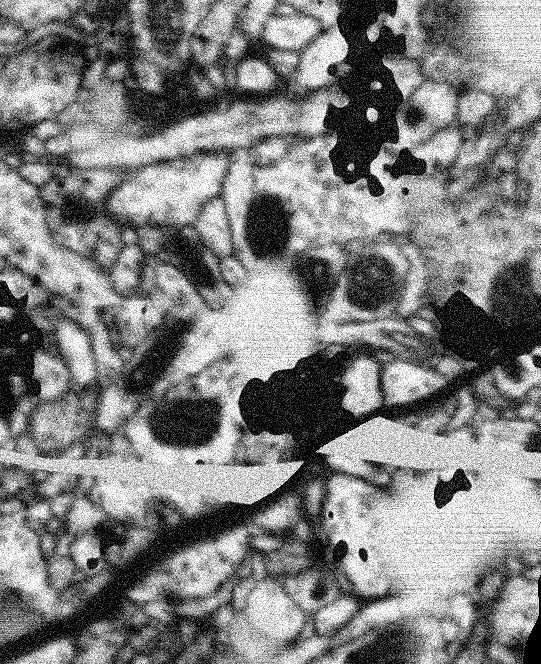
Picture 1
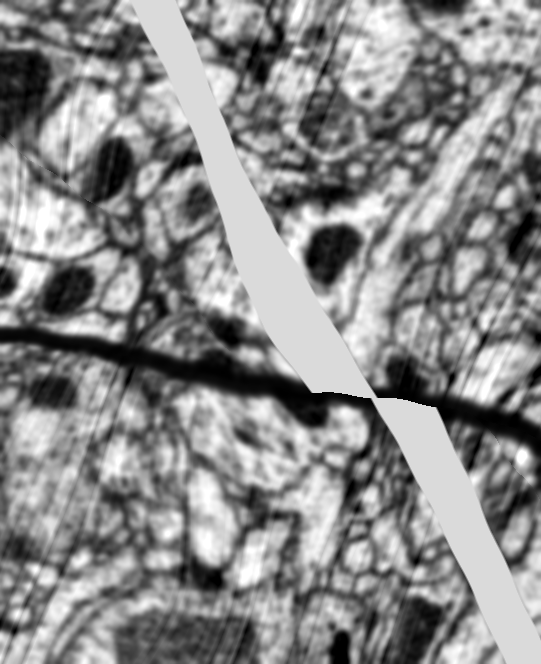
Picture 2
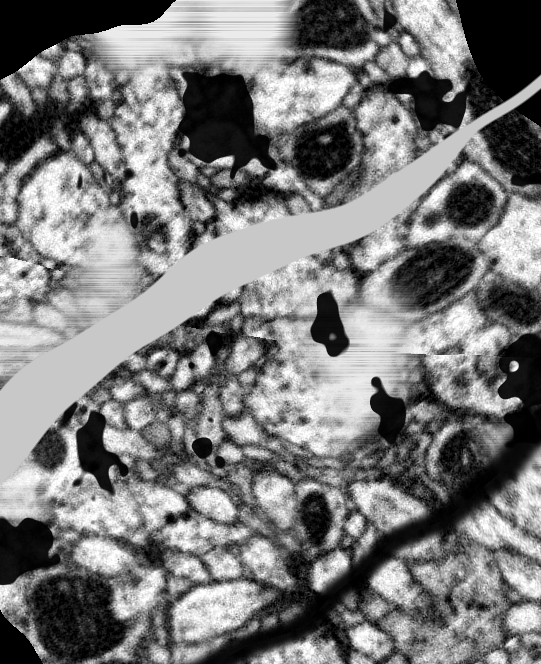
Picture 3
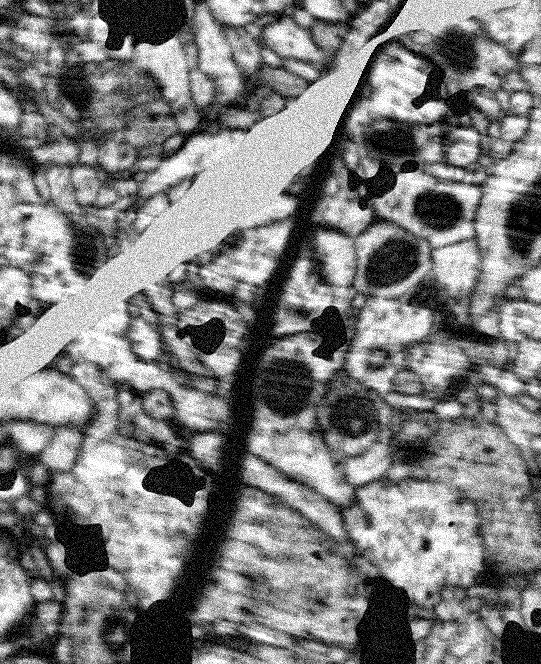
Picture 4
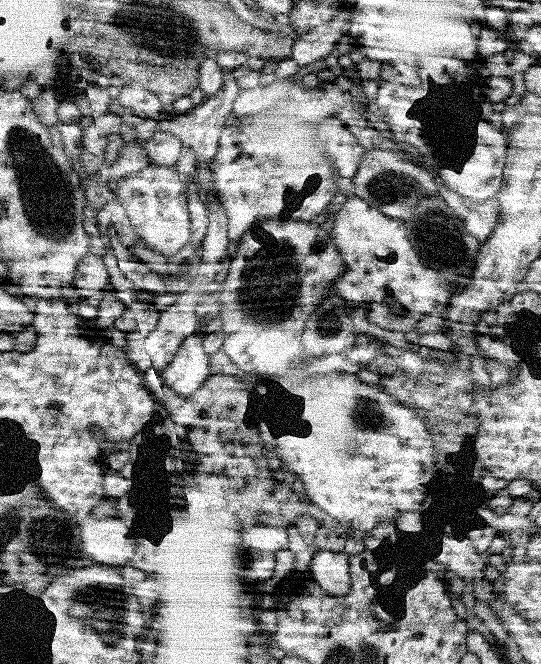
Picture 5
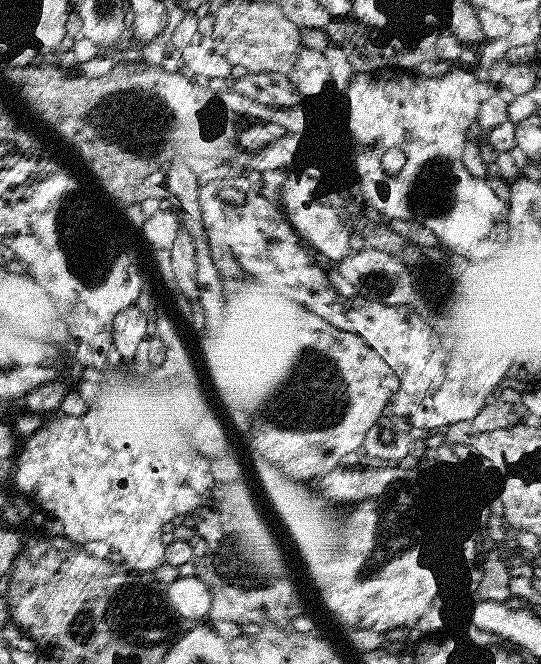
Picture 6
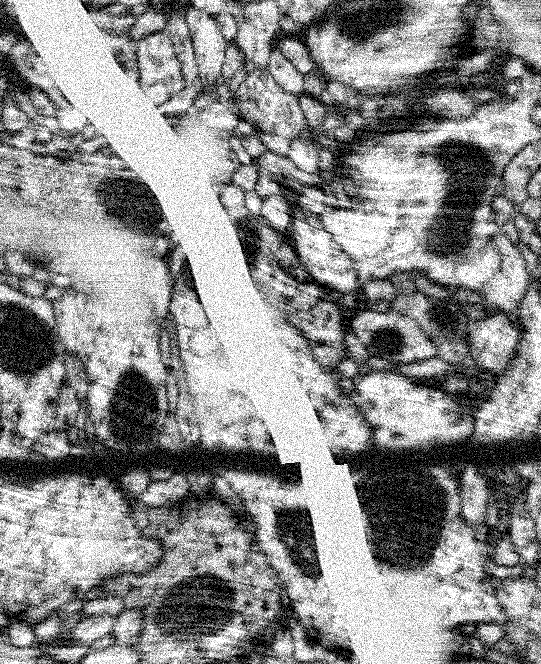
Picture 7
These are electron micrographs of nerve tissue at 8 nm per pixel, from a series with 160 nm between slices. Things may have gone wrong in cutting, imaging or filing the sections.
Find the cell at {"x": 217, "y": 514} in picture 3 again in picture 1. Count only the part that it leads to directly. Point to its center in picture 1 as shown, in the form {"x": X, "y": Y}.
{"x": 75, "y": 348}

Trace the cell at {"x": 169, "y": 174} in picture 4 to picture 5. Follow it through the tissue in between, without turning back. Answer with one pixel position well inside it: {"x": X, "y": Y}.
{"x": 258, "y": 100}

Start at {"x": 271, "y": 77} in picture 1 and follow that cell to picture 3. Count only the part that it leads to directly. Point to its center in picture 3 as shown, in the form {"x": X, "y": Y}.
{"x": 368, "y": 639}

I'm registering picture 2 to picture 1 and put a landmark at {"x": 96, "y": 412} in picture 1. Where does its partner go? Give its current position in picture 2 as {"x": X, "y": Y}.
{"x": 448, "y": 205}

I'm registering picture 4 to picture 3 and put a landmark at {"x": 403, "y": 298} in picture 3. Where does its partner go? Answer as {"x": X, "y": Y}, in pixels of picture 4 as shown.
{"x": 375, "y": 262}

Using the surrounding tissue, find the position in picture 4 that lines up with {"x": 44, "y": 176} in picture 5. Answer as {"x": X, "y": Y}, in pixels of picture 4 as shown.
{"x": 79, "y": 232}

